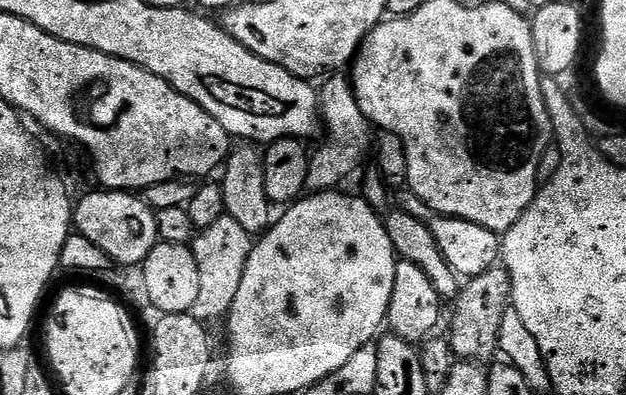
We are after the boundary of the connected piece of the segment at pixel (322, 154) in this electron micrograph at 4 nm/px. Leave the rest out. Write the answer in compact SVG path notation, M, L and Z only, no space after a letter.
M335 74L328 77L323 83L325 83L323 88L320 87L319 90L320 115L325 132L327 128L327 138L324 140L323 145L320 146L318 152L313 152L308 159L306 189L313 194L332 191L340 187L342 185L340 183L360 166L370 146L371 149L373 146L373 136L370 136L371 132L373 134L373 125L367 115L361 110L350 81L344 75Z

